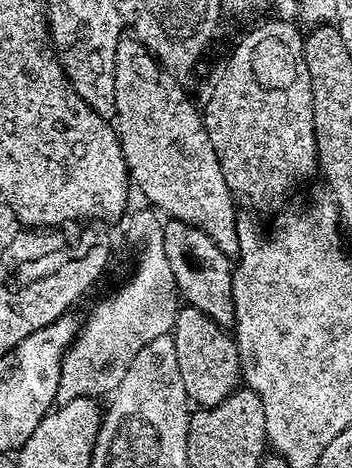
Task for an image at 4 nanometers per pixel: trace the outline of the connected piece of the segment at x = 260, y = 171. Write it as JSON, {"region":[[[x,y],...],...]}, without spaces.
{"region":[[[265,20],[255,25],[234,46],[225,69],[218,74],[205,108],[203,104],[203,119],[227,186],[234,193],[249,196],[251,203],[277,204],[300,180],[316,177],[319,172],[317,135],[303,32],[289,20]]]}

